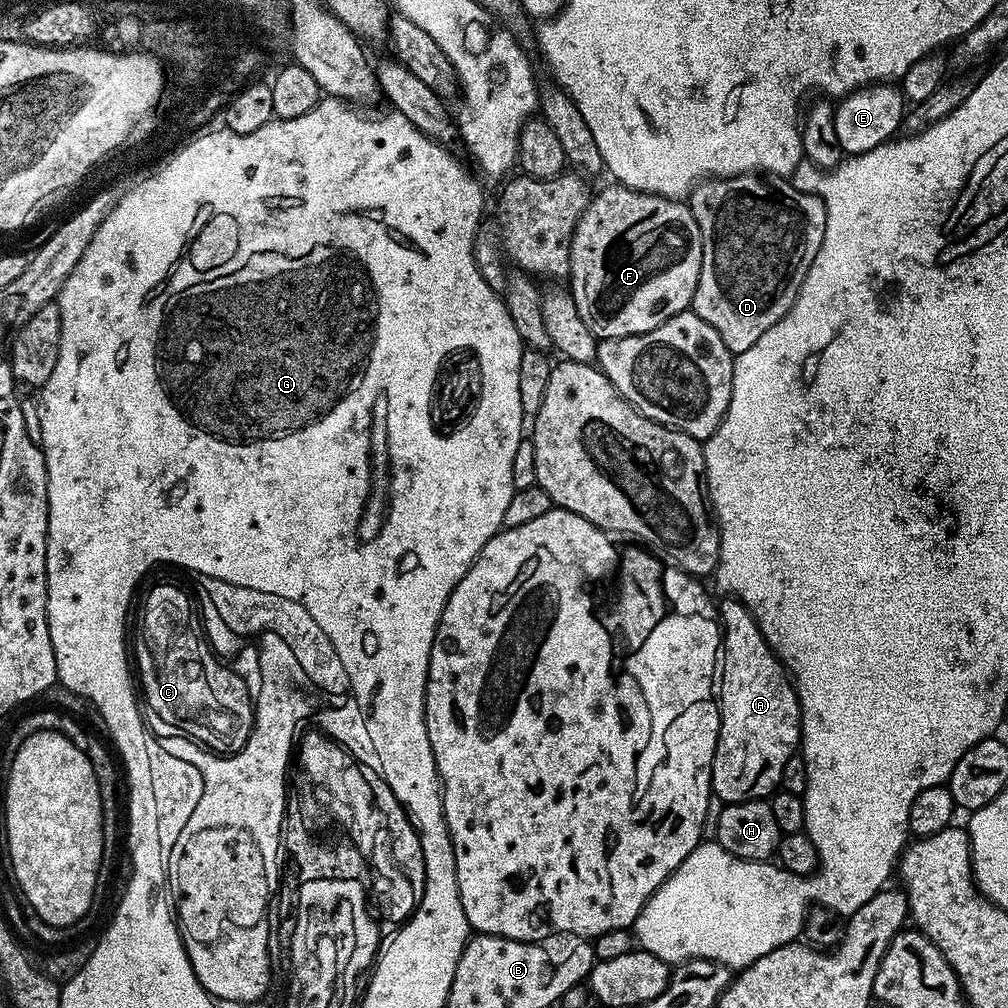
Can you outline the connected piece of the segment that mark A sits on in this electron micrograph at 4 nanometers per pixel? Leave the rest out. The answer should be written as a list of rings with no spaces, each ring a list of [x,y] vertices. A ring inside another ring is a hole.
[[[724,598],[718,604],[718,619],[722,629],[722,667],[718,672],[718,703],[720,706],[720,733],[718,742],[714,750],[714,762],[712,763],[712,795],[718,801],[724,804],[737,804],[747,800],[763,800],[771,797],[772,793],[780,788],[780,779],[782,770],[786,767],[786,762],[790,762],[792,756],[797,755],[798,745],[800,742],[800,699],[796,696],[796,685],[792,683],[785,667],[780,663],[780,659],[772,653],[762,630],[754,622],[750,610],[741,600]]]

